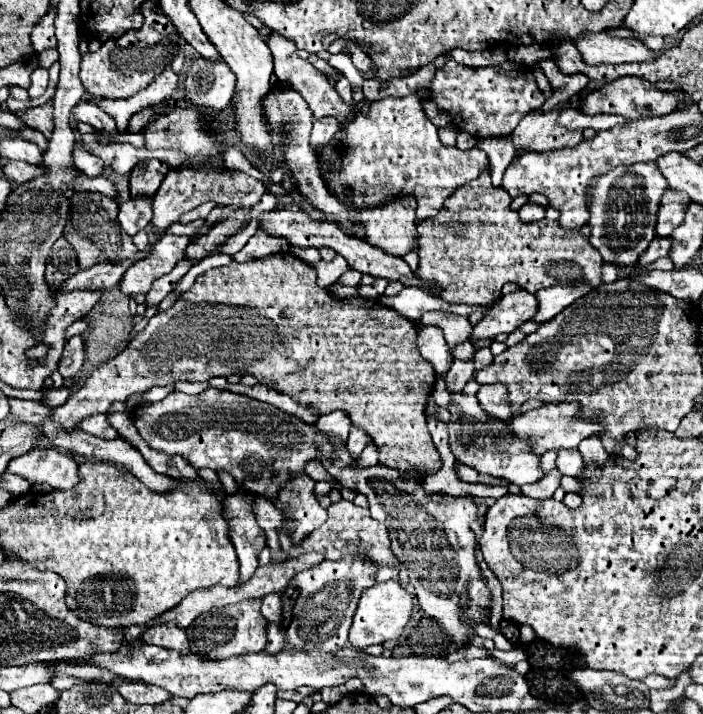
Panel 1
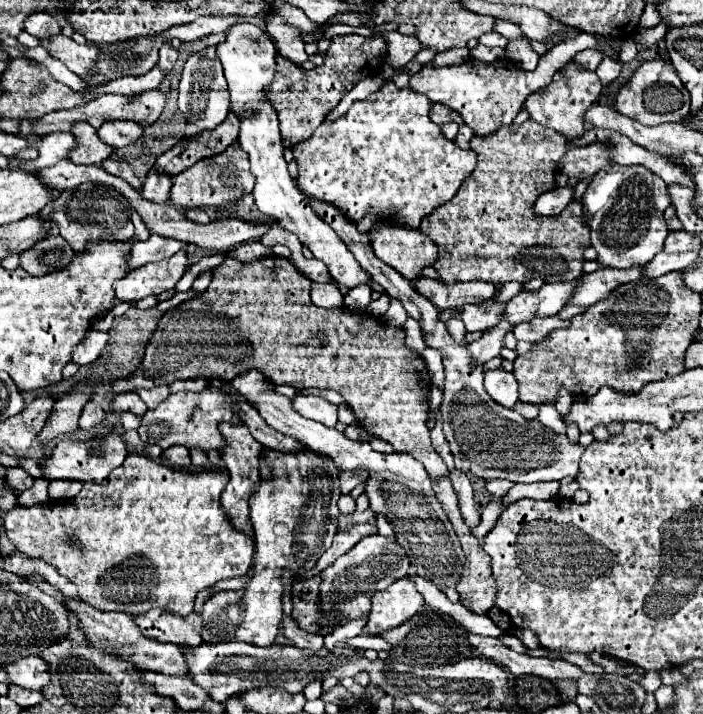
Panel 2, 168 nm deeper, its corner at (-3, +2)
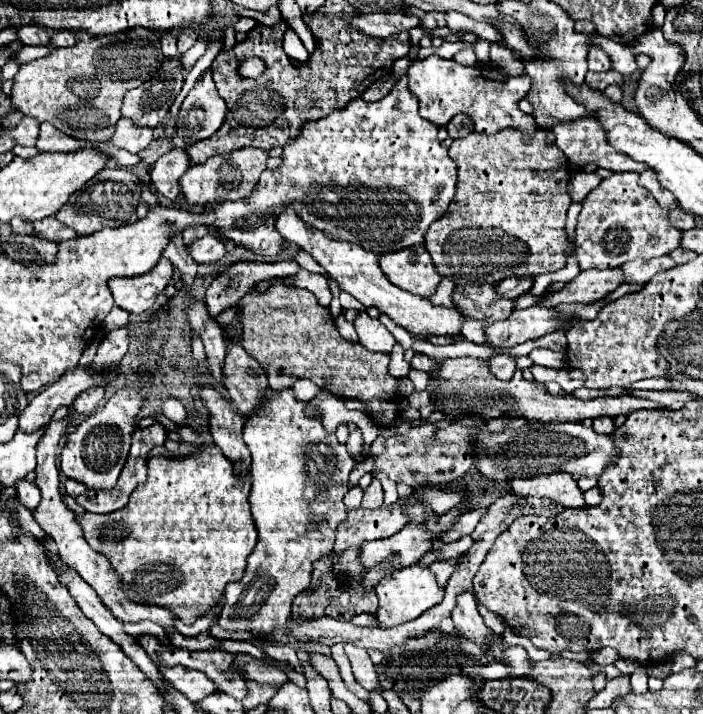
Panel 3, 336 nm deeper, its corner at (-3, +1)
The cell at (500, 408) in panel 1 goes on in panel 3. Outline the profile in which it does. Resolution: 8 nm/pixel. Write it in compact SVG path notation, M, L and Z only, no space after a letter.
M495 355L493 359L489 359L489 369L491 373L501 379L501 381L511 381L513 373L515 373L515 359L509 355Z

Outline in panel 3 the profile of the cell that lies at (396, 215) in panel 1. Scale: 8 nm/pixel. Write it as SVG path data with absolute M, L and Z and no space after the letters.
M423 245L383 253L379 255L379 265L391 283L421 297L433 295L441 281L437 267Z

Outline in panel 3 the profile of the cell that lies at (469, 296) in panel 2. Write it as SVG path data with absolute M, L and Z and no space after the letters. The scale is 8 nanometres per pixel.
M503 279L499 283L495 283L495 291L501 295L501 297L507 297L507 299L515 299L523 293L527 293L531 289L531 283L533 279Z

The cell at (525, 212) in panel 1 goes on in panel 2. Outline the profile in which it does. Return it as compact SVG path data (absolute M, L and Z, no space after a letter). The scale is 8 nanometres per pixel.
M563 186L551 192L545 192L537 202L535 202L535 212L541 216L557 216L575 196L575 188Z

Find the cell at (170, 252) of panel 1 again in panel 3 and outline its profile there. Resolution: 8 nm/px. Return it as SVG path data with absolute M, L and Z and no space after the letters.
M161 257L159 263L145 275L137 277L113 277L109 279L109 289L113 293L115 305L133 313L141 315L149 311L159 293L165 291L173 283L175 267L169 259Z

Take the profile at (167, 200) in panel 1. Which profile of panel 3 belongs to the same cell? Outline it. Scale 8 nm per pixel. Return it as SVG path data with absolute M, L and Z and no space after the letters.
M243 147L227 155L215 155L205 161L205 165L189 167L183 177L179 179L181 193L191 205L207 205L207 203L221 203L221 201L237 201L251 195L255 189L259 175L265 171L267 153L253 147Z

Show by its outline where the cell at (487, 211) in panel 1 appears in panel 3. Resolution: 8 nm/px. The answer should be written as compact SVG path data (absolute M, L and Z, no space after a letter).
M503 129L495 135L481 135L481 133L471 133L463 139L455 139L449 147L449 157L455 159L457 167L459 167L459 181L457 181L457 193L453 203L449 205L449 211L437 219L437 223L433 223L433 227L429 227L427 235L425 235L425 247L433 257L433 263L439 271L441 277L451 279L457 287L463 287L465 283L489 283L489 281L499 281L499 279L491 279L491 269L501 271L501 277L537 277L543 273L553 273L565 267L567 263L567 249L569 249L569 241L567 241L567 233L563 229L565 221L563 217L567 217L567 209L571 205L571 199L567 195L567 159L565 155L561 155L561 149L557 149L555 143L547 143L545 139L547 131L545 129L537 129L533 133L533 137L523 139L523 131L521 129Z

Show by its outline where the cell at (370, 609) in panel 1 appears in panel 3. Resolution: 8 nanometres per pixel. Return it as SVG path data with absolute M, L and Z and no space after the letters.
M419 565L401 569L401 571L397 571L397 575L393 575L393 579L381 581L375 587L375 593L379 599L379 609L377 609L379 627L395 627L395 625L407 623L407 621L419 617L429 607L443 601L443 589L435 583L435 575L427 567L423 569Z

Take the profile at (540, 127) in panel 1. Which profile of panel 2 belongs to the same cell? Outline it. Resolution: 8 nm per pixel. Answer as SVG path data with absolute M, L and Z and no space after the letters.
M571 60L565 68L557 70L557 74L553 76L553 82L549 82L549 86L545 86L545 90L539 90L537 94L531 94L525 100L525 108L529 110L531 118L537 124L557 130L567 140L575 140L583 134L585 110L597 100L599 94L601 94L601 82L599 82L597 74L589 72L589 70L581 70L581 66L577 66Z

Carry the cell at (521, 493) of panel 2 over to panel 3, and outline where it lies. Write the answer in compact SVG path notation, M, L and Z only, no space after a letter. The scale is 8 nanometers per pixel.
M477 507L475 511L463 513L461 519L459 519L449 531L445 531L443 541L445 541L445 543L451 543L451 541L461 539L463 535L469 535L469 533L475 529L475 525L479 523L479 519L481 519L485 513L487 513L487 507Z

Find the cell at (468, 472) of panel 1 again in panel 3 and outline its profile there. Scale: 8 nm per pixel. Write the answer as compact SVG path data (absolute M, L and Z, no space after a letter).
M567 473L539 475L531 479L513 479L511 493L519 497L543 497L561 503L563 507L583 507L583 493L577 487L577 481Z

